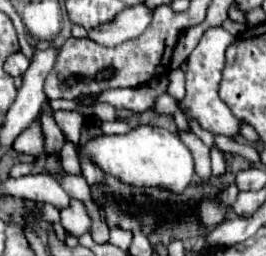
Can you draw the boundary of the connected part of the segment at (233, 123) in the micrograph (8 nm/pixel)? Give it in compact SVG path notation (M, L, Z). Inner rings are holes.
M215 27L205 31L205 35L201 37L199 45L193 49L193 53L187 59L187 67L185 67L185 77L187 77L187 95L185 99L179 103L179 107L191 115L193 119L199 121L199 125L203 129L209 129L211 133L221 133L227 137L233 137L239 133L239 119L231 113L231 109L219 99L217 89L219 89L219 79L221 79L221 71L225 67L225 51L229 45L235 43L235 35L231 35L227 29L223 27Z

